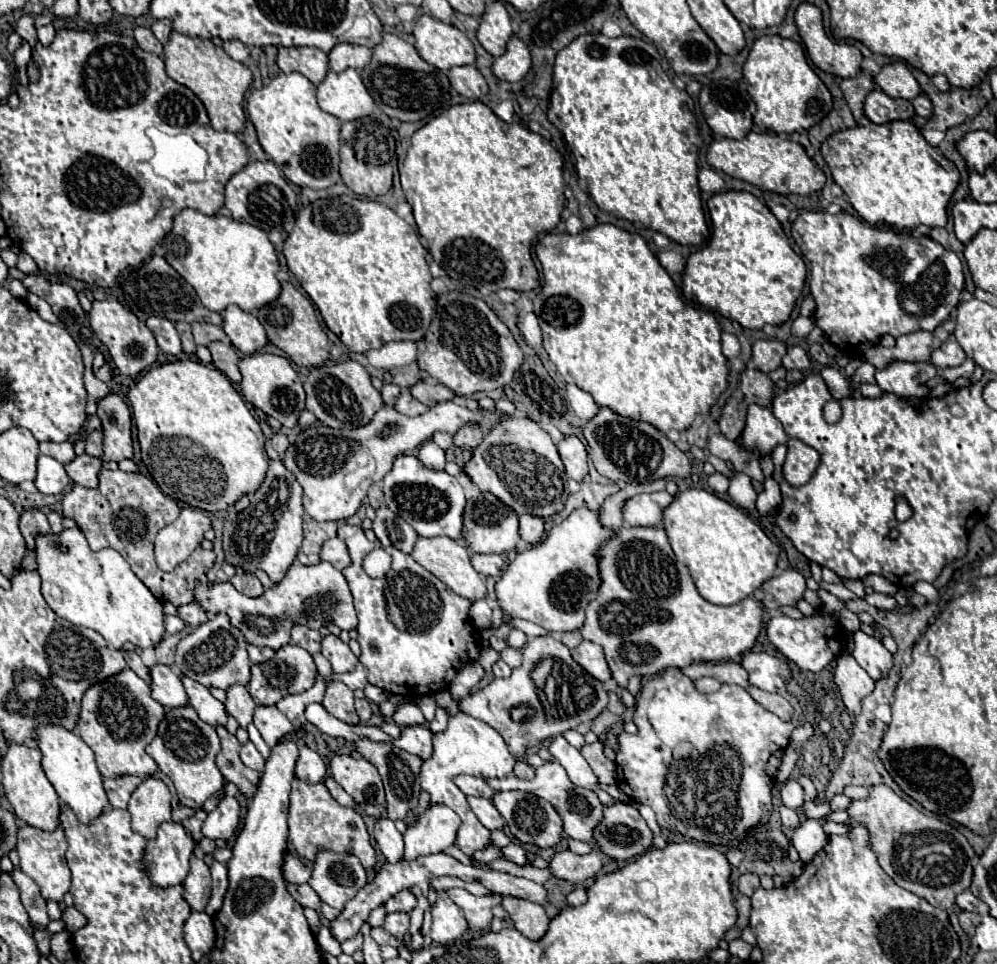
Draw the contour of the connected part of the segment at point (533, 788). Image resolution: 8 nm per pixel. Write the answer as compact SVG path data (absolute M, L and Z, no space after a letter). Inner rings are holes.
M553 760L553 762L545 762L541 768L535 770L535 778L533 780L519 780L515 774L509 774L507 778L499 780L487 780L487 784L493 788L493 790L525 790L525 792L531 792L535 796L541 796L545 798L557 812L559 816L563 818L563 830L565 830L565 836L573 838L573 840L581 840L581 842L587 842L587 844L595 844L591 842L591 834L595 832L595 826L599 826L599 822L603 820L603 810L605 806L601 804L601 800L597 798L595 792L591 790L585 790L585 788L579 788L575 786L567 772L563 770L563 766Z

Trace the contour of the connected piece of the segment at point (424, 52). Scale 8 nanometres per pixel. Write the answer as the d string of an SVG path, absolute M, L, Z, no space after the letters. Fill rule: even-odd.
M419 16L413 36L421 58L445 74L453 66L475 62L475 48L471 40L451 24L445 24L431 16Z

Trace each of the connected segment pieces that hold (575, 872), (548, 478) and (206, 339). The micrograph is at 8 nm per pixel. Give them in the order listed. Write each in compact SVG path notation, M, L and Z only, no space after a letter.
M565 850L551 858L549 868L555 878L563 878L571 884L577 884L577 882L585 882L585 880L593 878L609 862L613 862L613 858L607 858L607 854L599 854L599 850L591 850L585 856L577 856L577 854Z
M511 416L489 430L483 442L473 450L471 462L465 464L465 474L479 486L481 492L495 494L511 510L551 518L565 508L565 468L549 434L533 420Z
M193 322L191 326L193 326L193 336L195 336L197 346L209 346L211 342L225 338L225 332L219 326L201 324L201 322Z

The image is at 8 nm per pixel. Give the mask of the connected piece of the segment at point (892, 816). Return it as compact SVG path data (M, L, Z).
M873 786L869 798L855 800L849 806L849 820L861 822L869 828L871 846L881 868L901 888L925 898L929 904L949 912L955 904L955 896L971 886L977 854L967 838L955 826L925 816L889 786Z

